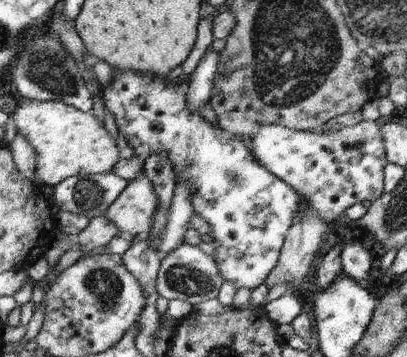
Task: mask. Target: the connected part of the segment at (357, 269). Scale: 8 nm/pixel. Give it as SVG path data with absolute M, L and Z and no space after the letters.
M350 241L341 250L341 265L344 274L365 283L373 267L372 256L361 241Z

